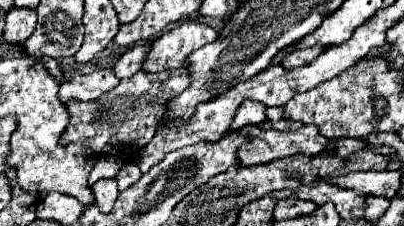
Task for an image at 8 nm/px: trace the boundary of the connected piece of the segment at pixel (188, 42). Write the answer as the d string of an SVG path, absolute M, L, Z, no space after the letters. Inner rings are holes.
M181 20L161 38L151 42L151 50L143 64L145 72L173 72L183 66L185 58L205 44L217 40L217 32L199 20Z

